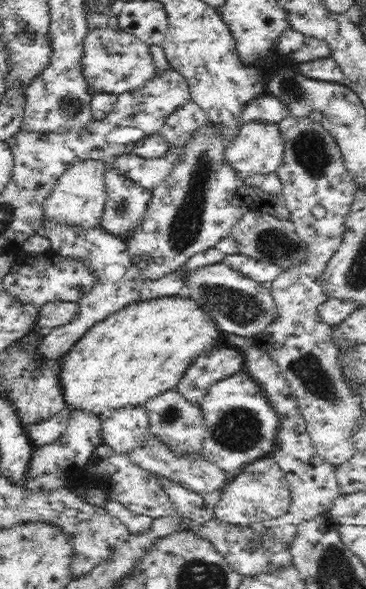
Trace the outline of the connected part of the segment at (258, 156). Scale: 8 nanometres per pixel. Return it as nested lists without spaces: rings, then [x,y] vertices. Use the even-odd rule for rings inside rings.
[[[262,119],[246,121],[240,128],[238,138],[226,148],[226,159],[241,178],[246,178],[250,171],[276,171],[282,155],[279,123]]]

